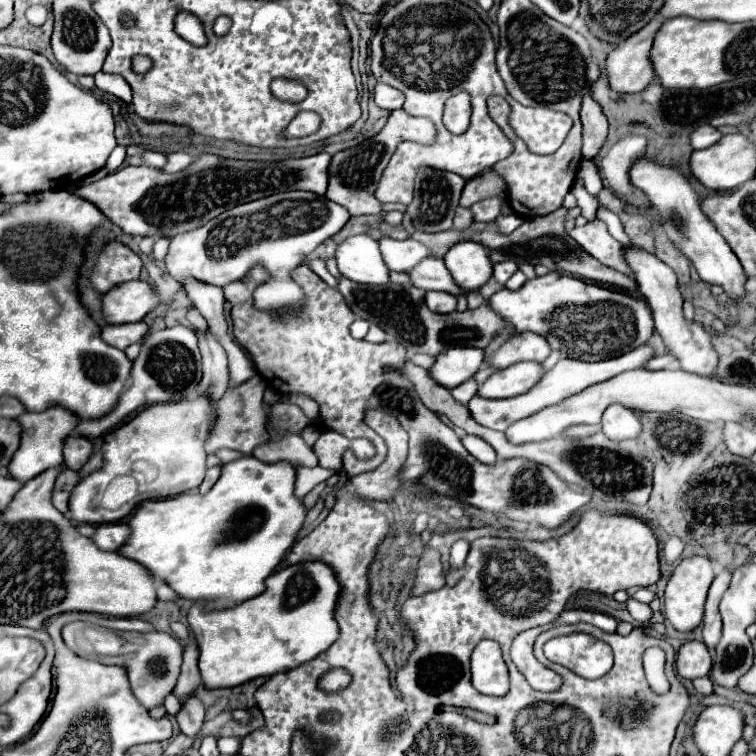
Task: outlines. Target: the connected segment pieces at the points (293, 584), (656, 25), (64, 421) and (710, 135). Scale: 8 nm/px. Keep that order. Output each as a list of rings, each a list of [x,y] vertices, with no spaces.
[[[308,561],[298,565],[286,565],[266,579],[266,591],[252,597],[232,609],[204,611],[204,603],[196,601],[188,611],[188,625],[200,647],[200,673],[202,683],[208,689],[236,687],[256,677],[270,677],[282,671],[290,671],[302,663],[312,661],[326,651],[340,635],[340,627],[334,619],[334,609],[340,593],[336,571],[320,561]]]
[[[662,17],[652,19],[644,29],[622,41],[614,51],[610,51],[606,59],[606,71],[610,87],[614,91],[636,93],[654,79],[650,49],[662,23]]]
[[[60,405],[48,407],[46,411],[40,413],[24,413],[18,417],[20,425],[22,425],[22,441],[18,451],[12,457],[10,463],[10,475],[22,483],[34,479],[36,475],[40,475],[42,471],[60,465],[62,459],[62,445],[64,439],[72,433],[72,425],[78,425],[78,419],[72,417],[72,413],[68,413],[68,409],[60,409]]]
[[[700,125],[694,133],[692,133],[692,147],[694,149],[706,149],[712,147],[716,141],[720,141],[722,133],[718,129],[714,129],[712,125]]]

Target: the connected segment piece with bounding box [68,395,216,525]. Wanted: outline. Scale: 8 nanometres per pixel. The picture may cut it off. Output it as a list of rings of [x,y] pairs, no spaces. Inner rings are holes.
[[[200,395],[190,401],[150,405],[122,427],[110,431],[102,445],[104,465],[98,471],[84,477],[70,495],[68,509],[72,521],[94,525],[116,523],[128,517],[140,501],[152,499],[152,493],[154,499],[158,499],[158,497],[174,497],[184,491],[200,487],[206,473],[206,451],[202,445],[212,429],[214,409],[216,405],[208,401],[206,395]],[[118,475],[132,475],[138,481],[140,485],[138,491],[142,495],[134,497],[130,503],[122,505],[116,511],[102,509],[100,507],[102,493],[108,487],[108,483]]]

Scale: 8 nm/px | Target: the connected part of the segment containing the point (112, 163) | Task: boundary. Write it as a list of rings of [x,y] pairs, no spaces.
[[[118,145],[118,147],[112,151],[112,155],[108,157],[106,169],[108,169],[108,171],[116,171],[116,169],[118,169],[118,167],[124,163],[124,157],[126,157],[126,147]]]

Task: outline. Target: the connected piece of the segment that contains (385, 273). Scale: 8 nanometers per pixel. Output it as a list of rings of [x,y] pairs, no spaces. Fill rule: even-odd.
[[[354,235],[340,243],[336,261],[340,273],[356,283],[384,285],[390,281],[390,271],[382,259],[378,241],[370,235]]]

